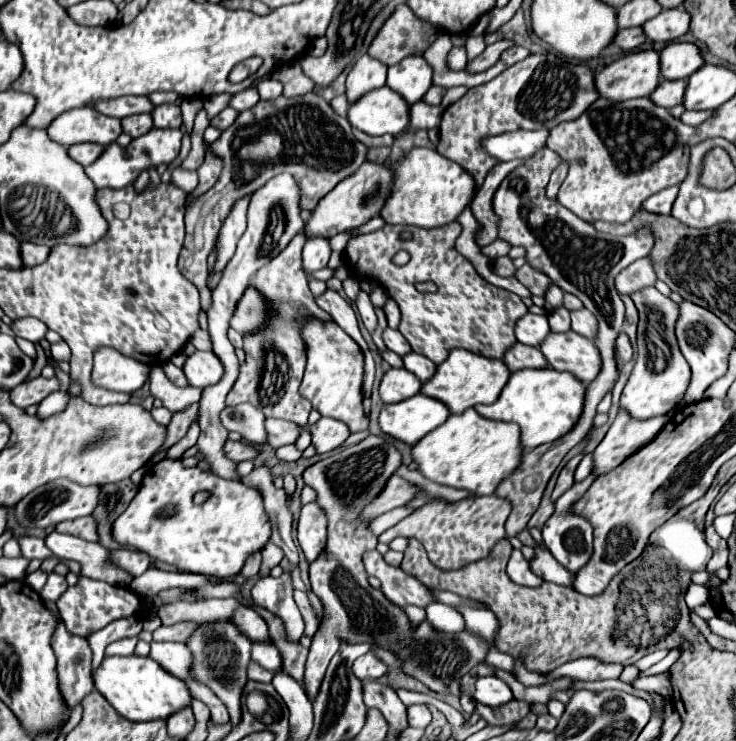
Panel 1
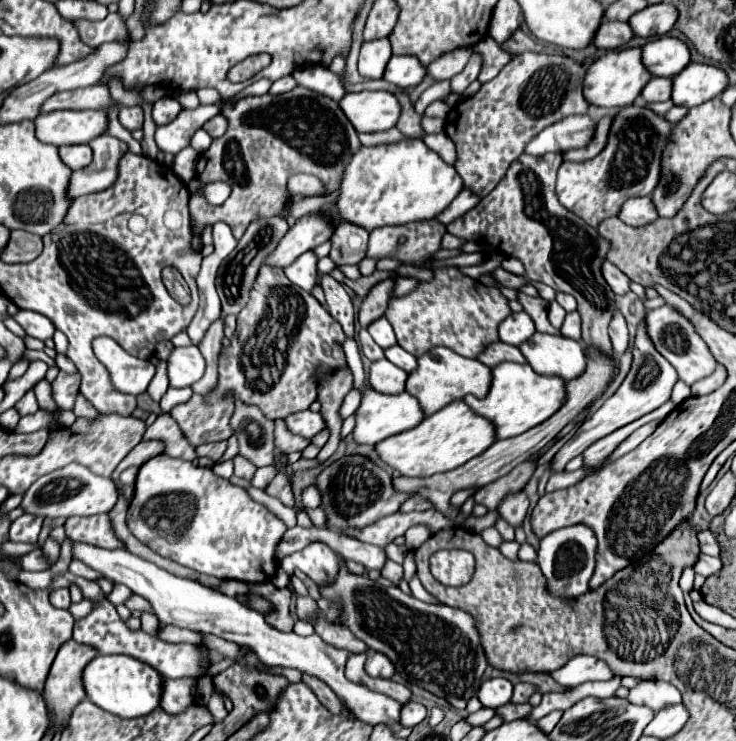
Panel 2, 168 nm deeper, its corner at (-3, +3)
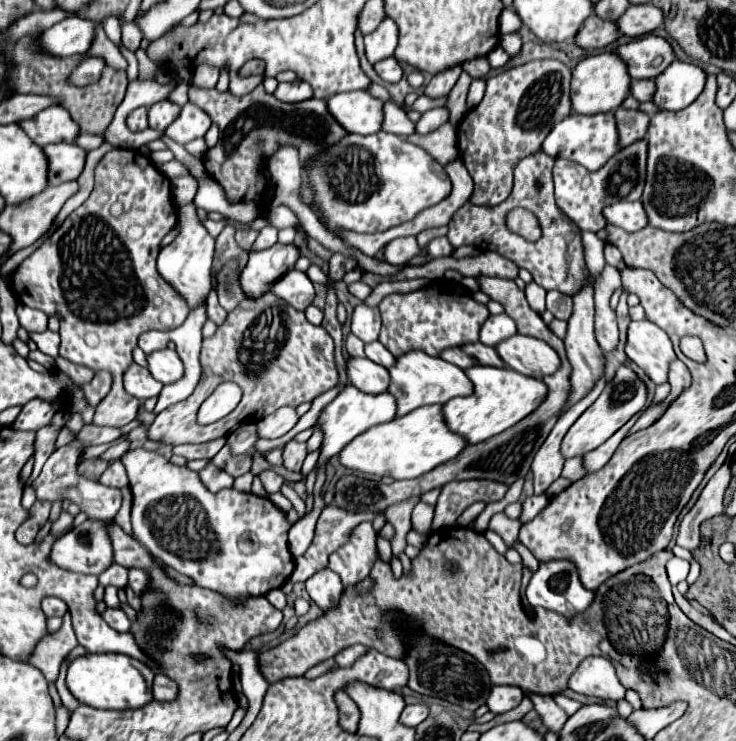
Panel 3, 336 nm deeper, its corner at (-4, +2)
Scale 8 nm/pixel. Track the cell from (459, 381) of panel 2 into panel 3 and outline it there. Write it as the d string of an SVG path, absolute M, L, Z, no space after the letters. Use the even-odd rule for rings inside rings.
M409 352L395 358L395 364L389 370L389 386L387 392L397 402L397 414L403 416L419 406L425 404L443 404L455 396L467 396L471 394L471 382L467 382L467 376L461 368L455 364L443 362L437 356L427 356L423 352Z

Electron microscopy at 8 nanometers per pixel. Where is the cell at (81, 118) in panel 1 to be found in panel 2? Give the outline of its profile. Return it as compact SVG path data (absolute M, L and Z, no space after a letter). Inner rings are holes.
M52 111L34 123L38 139L56 147L88 143L108 131L108 115L102 111Z

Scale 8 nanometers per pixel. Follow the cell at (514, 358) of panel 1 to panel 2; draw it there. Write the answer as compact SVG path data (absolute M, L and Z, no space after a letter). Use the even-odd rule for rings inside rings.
M498 341L496 345L490 345L490 349L486 349L486 353L482 353L482 357L478 357L478 361L482 361L488 367L496 367L496 365L500 365L504 361L526 363L526 357L522 355L522 351L518 347Z

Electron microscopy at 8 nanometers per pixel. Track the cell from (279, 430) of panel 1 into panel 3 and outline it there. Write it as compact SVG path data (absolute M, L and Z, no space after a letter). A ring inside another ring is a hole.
M287 442L283 450L283 466L291 472L301 472L301 464L307 456L307 446L299 442Z

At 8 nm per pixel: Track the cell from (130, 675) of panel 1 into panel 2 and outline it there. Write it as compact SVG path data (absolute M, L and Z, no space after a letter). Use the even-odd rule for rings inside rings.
M98 655L94 657L82 675L86 695L92 703L102 707L104 711L118 715L122 719L144 717L160 707L164 677L150 665L128 657L128 655Z

